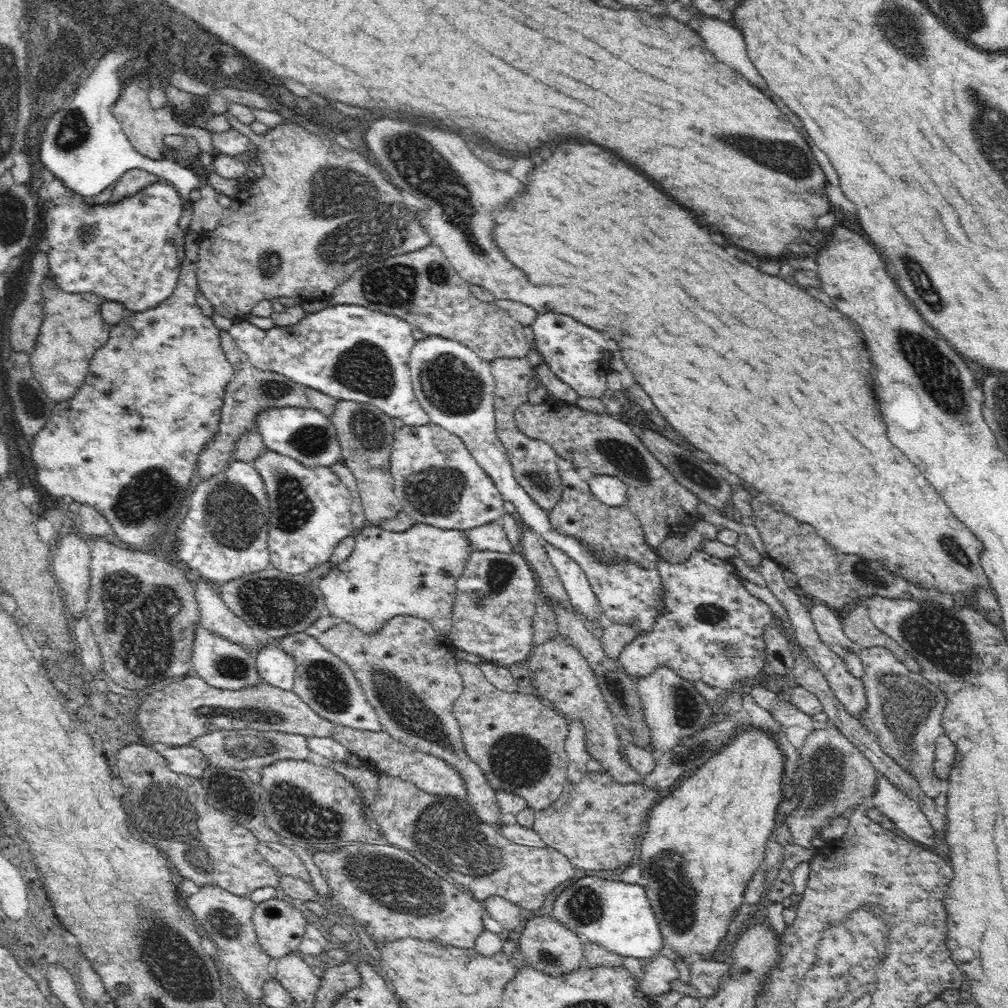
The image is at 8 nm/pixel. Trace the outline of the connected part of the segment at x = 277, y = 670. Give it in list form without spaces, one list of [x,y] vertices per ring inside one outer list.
[[[278,641],[266,642],[254,657],[263,682],[284,691],[293,691],[295,658],[284,653]]]

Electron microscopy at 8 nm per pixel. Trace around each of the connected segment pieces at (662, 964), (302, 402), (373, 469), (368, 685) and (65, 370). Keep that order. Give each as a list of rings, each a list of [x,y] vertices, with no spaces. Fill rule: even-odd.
[[[662,953],[643,961],[643,967],[644,976],[640,978],[640,985],[646,996],[651,998],[670,992],[670,982],[679,976],[672,958]]]
[[[246,362],[238,368],[236,380],[227,383],[226,392],[221,402],[222,417],[219,420],[219,427],[213,439],[199,452],[198,476],[210,478],[220,471],[223,471],[230,463],[236,462],[232,452],[236,452],[236,442],[242,436],[255,434],[258,431],[258,417],[273,409],[302,408],[311,409],[310,401],[306,395],[306,387],[290,380],[282,374],[266,372],[259,368],[252,368],[252,364]]]
[[[339,401],[330,417],[342,445],[343,463],[352,471],[358,485],[366,520],[373,526],[382,527],[384,520],[396,518],[403,510],[400,499],[394,493],[394,477],[390,474],[390,446],[397,428],[392,417],[378,407],[356,401]]]
[[[408,616],[392,618],[374,634],[363,633],[348,623],[340,622],[324,631],[317,640],[324,649],[346,662],[355,671],[358,681],[363,685],[366,701],[370,701],[374,712],[378,713],[379,724],[382,724],[386,732],[410,750],[444,759],[450,766],[455,767],[465,781],[466,802],[476,811],[478,818],[486,824],[499,825],[504,817],[496,798],[498,790],[490,785],[483,776],[482,769],[472,762],[464,751],[464,743],[459,736],[459,724],[451,712],[451,706],[463,694],[464,688],[463,677],[456,667],[451,641],[438,634],[426,620]]]
[[[50,276],[42,282],[46,318],[42,336],[30,356],[34,380],[38,380],[50,400],[60,403],[70,400],[82,386],[91,359],[106,344],[111,326],[102,320],[100,300],[96,294],[70,294],[62,290]]]

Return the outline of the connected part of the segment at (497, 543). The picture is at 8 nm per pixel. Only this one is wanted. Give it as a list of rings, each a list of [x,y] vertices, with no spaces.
[[[501,522],[486,523],[466,532],[468,537],[470,552],[476,550],[497,551],[502,554],[513,552],[512,544],[504,531]]]

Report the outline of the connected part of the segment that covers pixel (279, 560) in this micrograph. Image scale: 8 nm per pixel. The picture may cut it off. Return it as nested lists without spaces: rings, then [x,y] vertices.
[[[267,449],[253,460],[254,468],[263,478],[269,494],[271,517],[269,518],[269,550],[270,560],[274,568],[291,575],[309,574],[313,568],[330,560],[332,551],[347,536],[357,533],[352,521],[352,499],[348,487],[336,476],[329,467],[302,466],[296,459],[288,455],[278,454]]]

